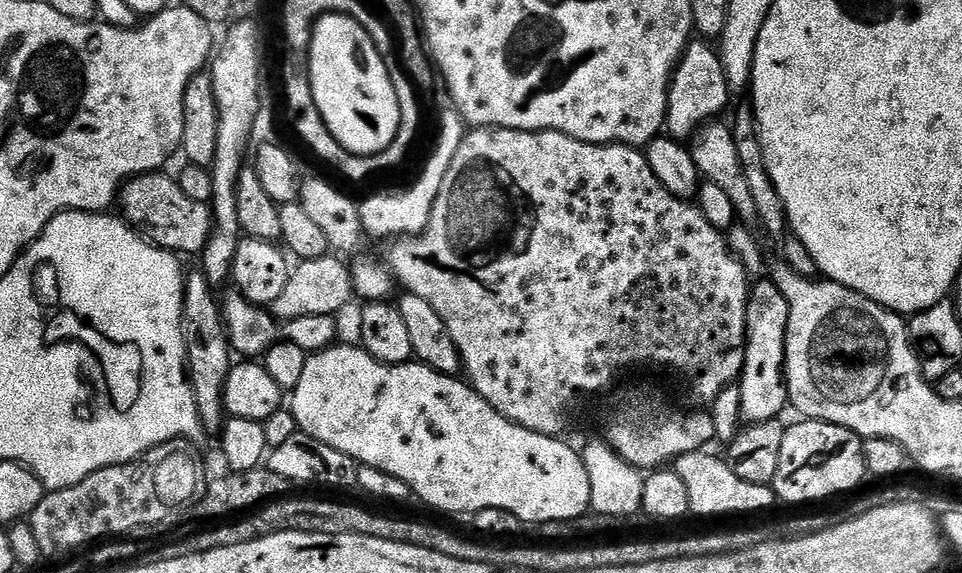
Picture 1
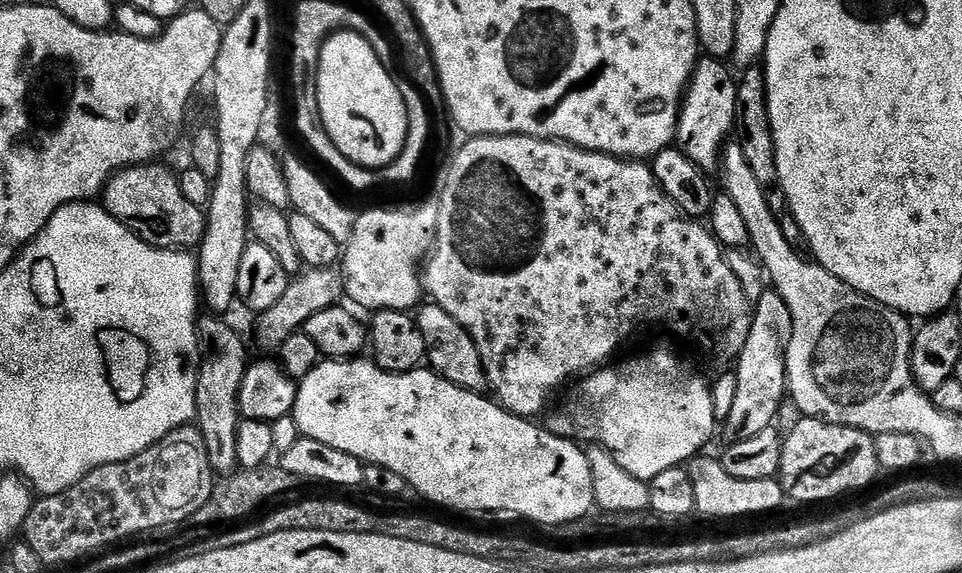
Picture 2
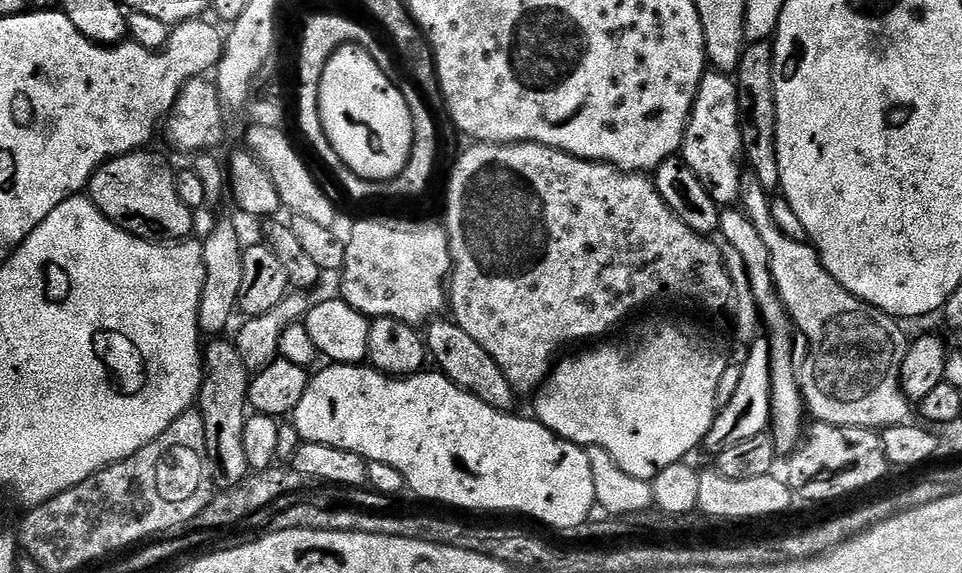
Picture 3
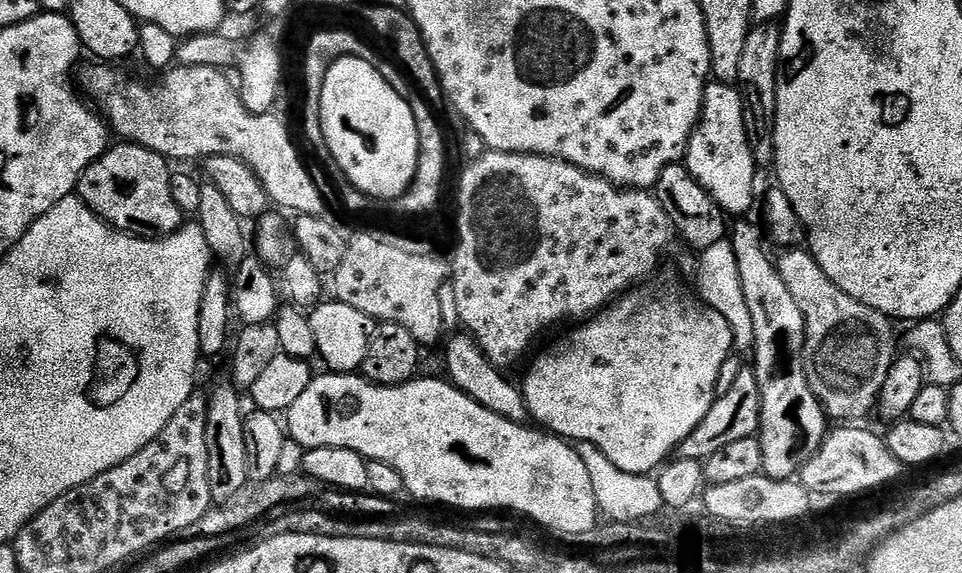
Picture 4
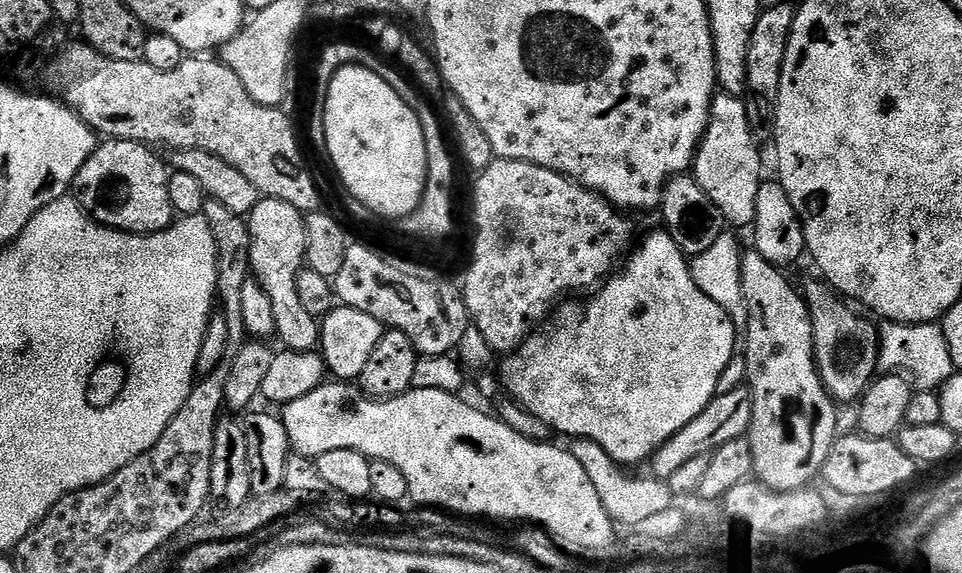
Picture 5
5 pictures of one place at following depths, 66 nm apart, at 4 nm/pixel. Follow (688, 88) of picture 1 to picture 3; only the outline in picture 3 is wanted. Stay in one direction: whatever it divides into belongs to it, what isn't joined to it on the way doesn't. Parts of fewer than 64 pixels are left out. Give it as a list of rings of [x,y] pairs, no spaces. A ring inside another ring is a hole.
[[[708,70],[700,80],[696,101],[688,118],[679,155],[706,186],[710,198],[721,206],[732,206],[741,199],[744,186],[742,168],[742,134],[740,133],[740,89],[731,75]]]

